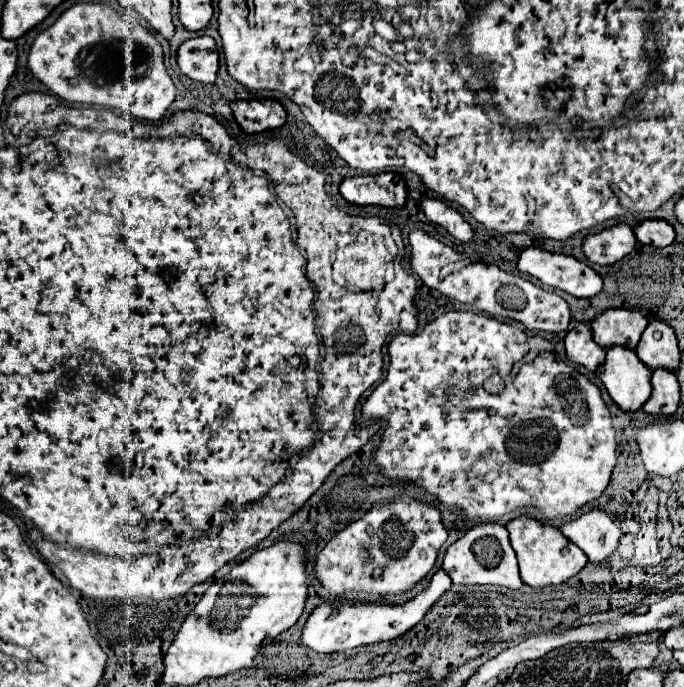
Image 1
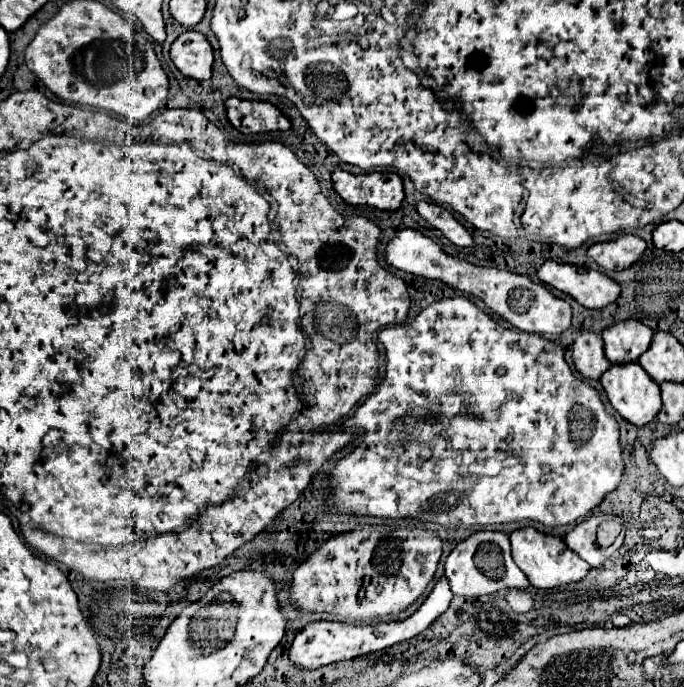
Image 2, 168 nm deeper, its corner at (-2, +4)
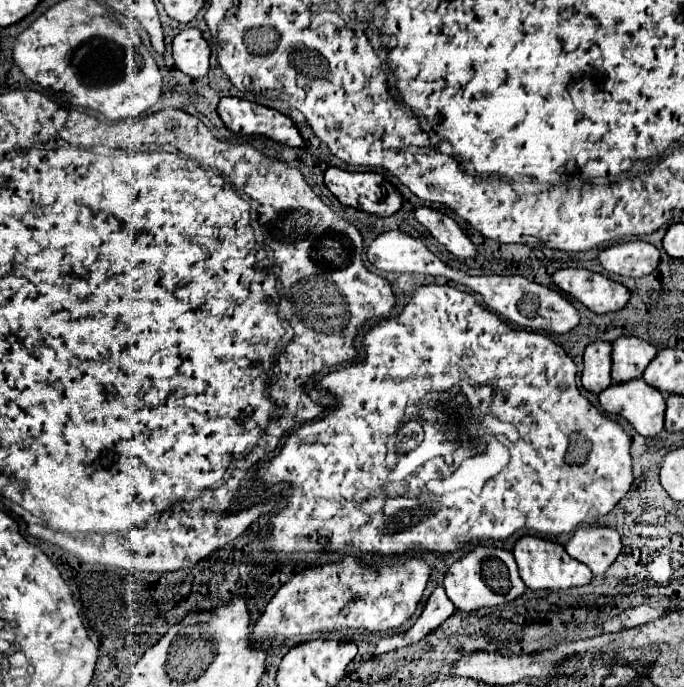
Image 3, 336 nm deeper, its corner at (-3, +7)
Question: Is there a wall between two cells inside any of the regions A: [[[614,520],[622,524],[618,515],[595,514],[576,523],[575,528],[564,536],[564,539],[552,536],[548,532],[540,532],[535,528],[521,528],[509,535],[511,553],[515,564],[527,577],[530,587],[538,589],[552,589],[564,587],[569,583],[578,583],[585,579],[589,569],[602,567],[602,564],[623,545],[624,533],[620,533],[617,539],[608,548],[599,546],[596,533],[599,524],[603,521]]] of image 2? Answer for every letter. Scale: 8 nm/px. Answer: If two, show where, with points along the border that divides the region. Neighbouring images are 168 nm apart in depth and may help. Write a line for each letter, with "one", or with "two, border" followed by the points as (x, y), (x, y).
A: two, border (564, 539), (564, 543), (591, 568)

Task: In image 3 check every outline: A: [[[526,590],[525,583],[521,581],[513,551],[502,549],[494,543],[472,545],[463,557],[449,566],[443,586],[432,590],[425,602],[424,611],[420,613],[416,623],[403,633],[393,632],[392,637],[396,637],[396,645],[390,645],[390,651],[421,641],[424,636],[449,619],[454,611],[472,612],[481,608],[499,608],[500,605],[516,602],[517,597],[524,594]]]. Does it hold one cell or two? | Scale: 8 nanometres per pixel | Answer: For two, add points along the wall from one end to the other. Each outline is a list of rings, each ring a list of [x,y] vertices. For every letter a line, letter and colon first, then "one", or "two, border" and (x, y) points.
A: two, border (443, 586), (445, 594), (456, 610)

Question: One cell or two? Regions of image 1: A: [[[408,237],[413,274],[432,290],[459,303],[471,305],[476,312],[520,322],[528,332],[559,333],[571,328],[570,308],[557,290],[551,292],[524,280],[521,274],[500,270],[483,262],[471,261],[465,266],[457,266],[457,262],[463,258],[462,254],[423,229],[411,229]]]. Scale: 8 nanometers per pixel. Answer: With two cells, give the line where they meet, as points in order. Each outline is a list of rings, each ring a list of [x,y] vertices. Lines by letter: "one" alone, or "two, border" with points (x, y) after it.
A: one

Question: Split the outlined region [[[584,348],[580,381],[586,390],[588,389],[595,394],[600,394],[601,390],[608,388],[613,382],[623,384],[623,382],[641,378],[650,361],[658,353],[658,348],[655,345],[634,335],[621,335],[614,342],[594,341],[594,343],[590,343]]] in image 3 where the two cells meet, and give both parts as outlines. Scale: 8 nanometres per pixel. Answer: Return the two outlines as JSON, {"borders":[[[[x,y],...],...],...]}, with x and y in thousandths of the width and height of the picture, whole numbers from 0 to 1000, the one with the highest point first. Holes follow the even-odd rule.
{"borders":[[[[908,488],[893,502],[893,547],[902,559],[937,550],[962,514],[958,502],[927,488]]],[[[868,496],[854,505],[849,559],[870,574],[896,557],[893,547],[895,502],[890,496]]]]}

